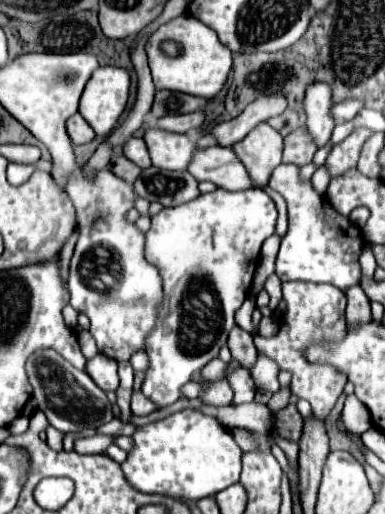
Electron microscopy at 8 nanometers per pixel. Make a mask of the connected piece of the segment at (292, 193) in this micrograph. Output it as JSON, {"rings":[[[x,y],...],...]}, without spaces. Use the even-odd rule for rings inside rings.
{"rings":[[[280,164],[272,176],[270,176],[270,188],[280,192],[288,204],[288,232],[282,238],[280,252],[276,258],[276,276],[286,282],[286,280],[304,280],[304,282],[328,282],[340,290],[358,284],[360,280],[360,264],[358,256],[362,252],[362,232],[356,224],[352,224],[348,218],[340,216],[326,196],[318,194],[310,182],[300,182],[298,180],[298,166],[294,164]]]}

